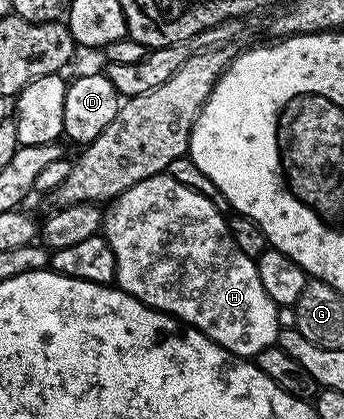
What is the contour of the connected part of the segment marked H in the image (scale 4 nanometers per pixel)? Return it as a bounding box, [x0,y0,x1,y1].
[103,171,279,358]

